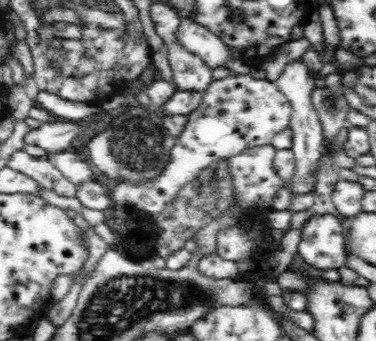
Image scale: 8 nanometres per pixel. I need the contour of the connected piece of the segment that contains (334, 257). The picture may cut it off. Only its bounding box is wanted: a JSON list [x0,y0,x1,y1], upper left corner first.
[298,212,346,270]

